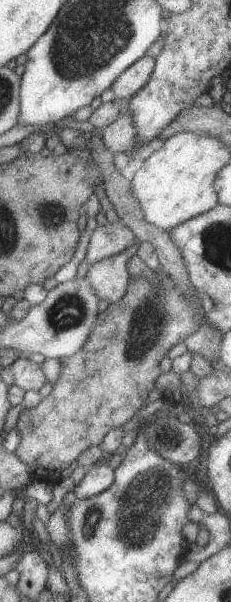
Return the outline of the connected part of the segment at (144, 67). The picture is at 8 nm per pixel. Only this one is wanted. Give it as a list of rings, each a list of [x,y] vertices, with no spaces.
[[[144,54],[124,71],[121,71],[110,87],[115,97],[124,101],[131,98],[148,81],[154,65],[154,58]]]

